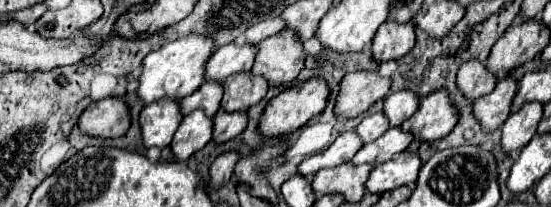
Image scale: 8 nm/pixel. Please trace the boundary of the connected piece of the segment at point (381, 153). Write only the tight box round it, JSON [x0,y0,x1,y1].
[351,126,413,166]

